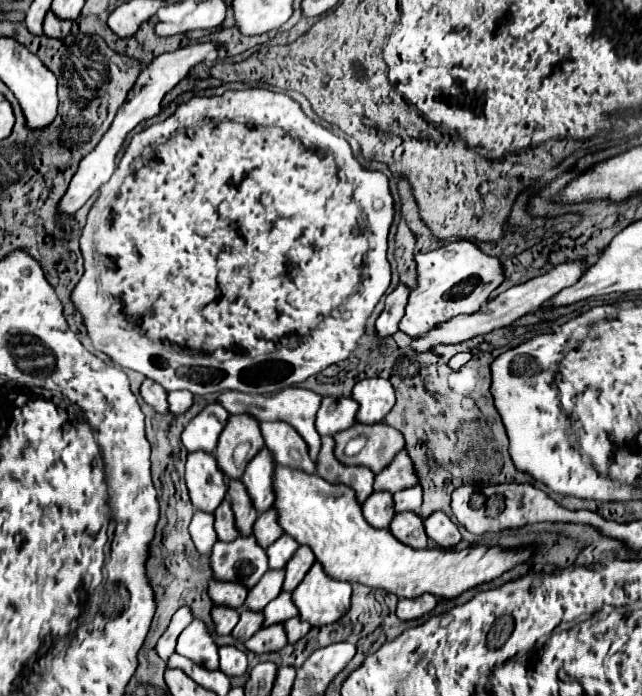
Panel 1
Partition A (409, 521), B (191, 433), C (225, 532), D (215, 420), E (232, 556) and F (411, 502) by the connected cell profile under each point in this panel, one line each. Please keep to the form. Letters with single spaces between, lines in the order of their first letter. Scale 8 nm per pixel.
A
B D
C
E
F

